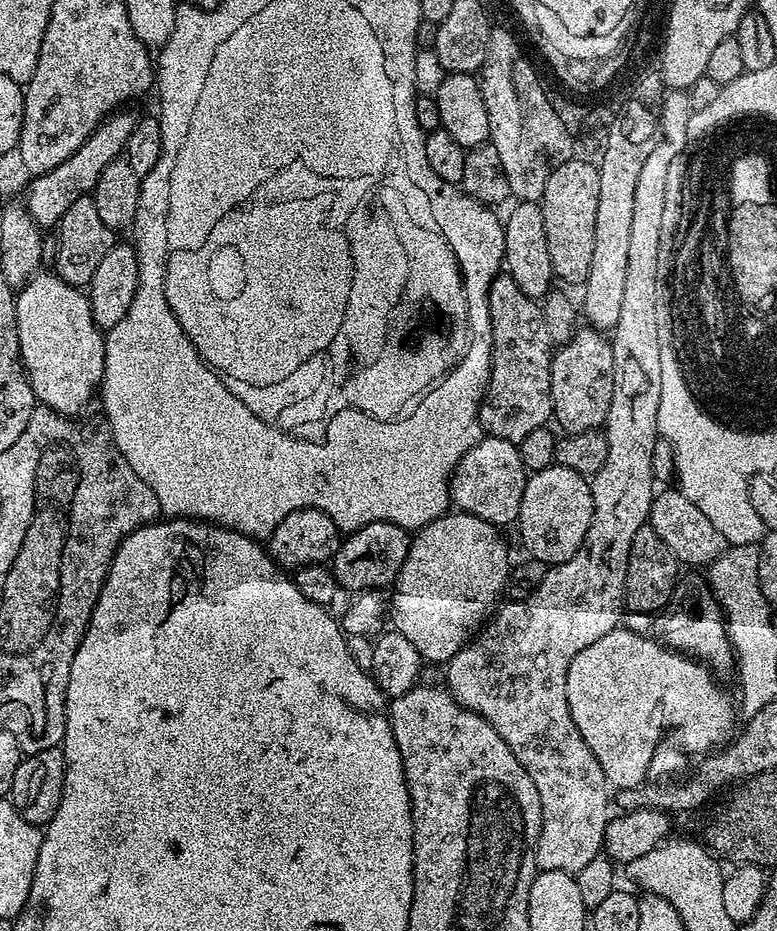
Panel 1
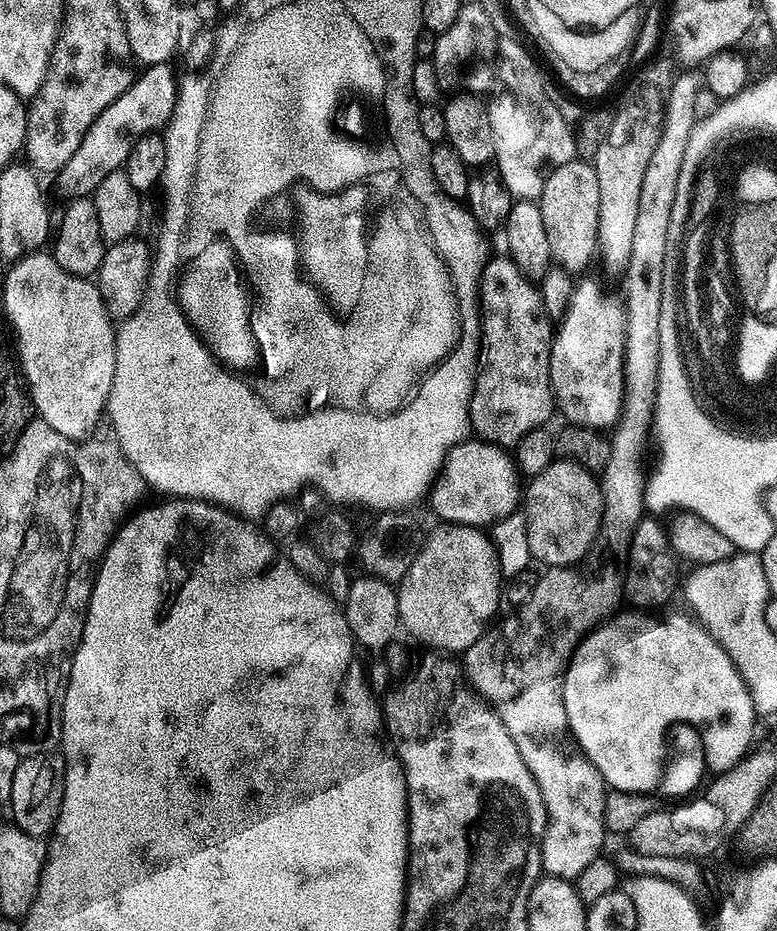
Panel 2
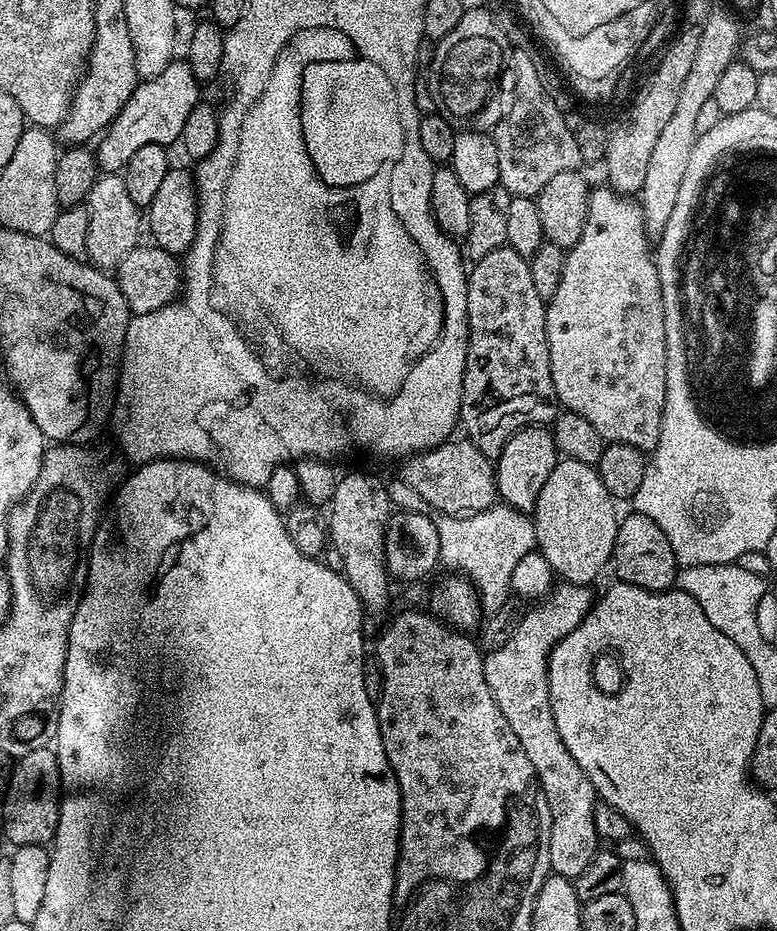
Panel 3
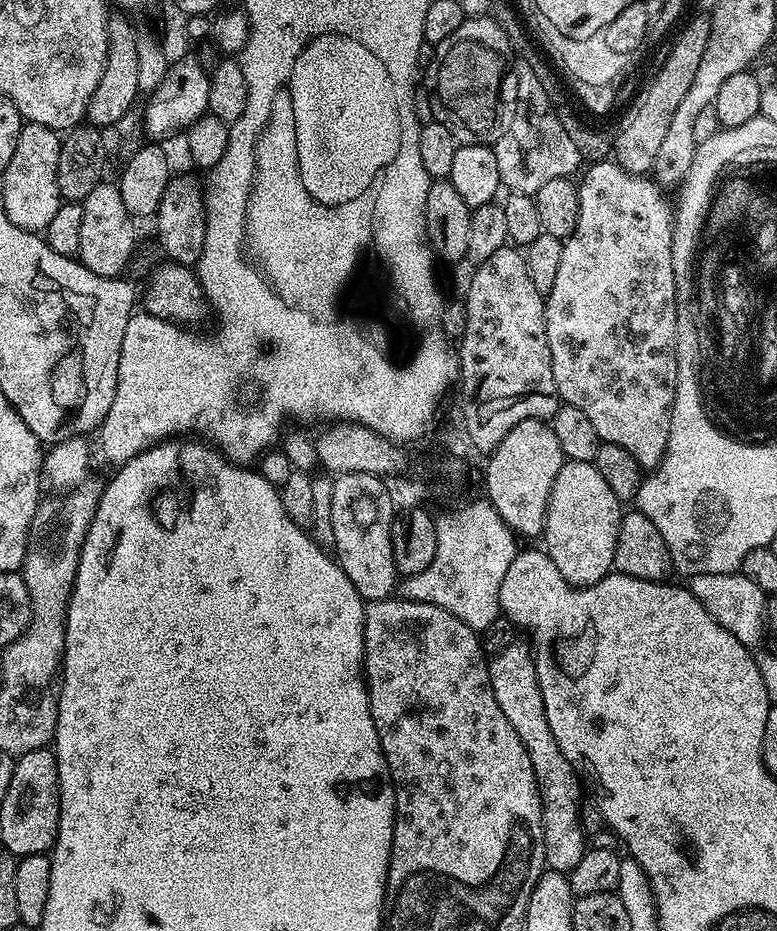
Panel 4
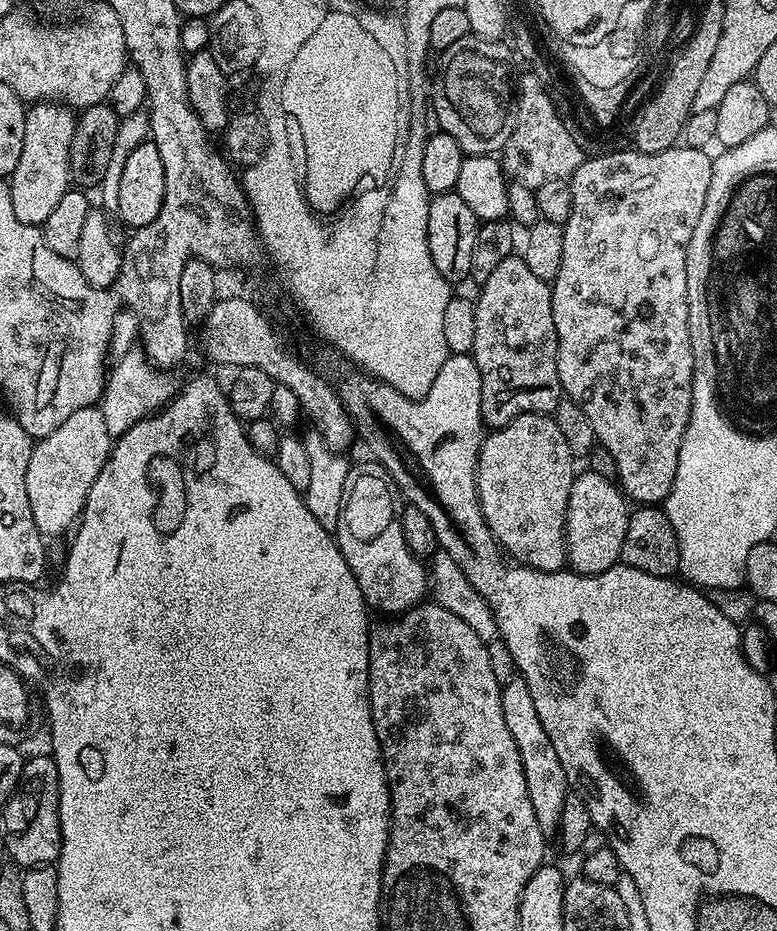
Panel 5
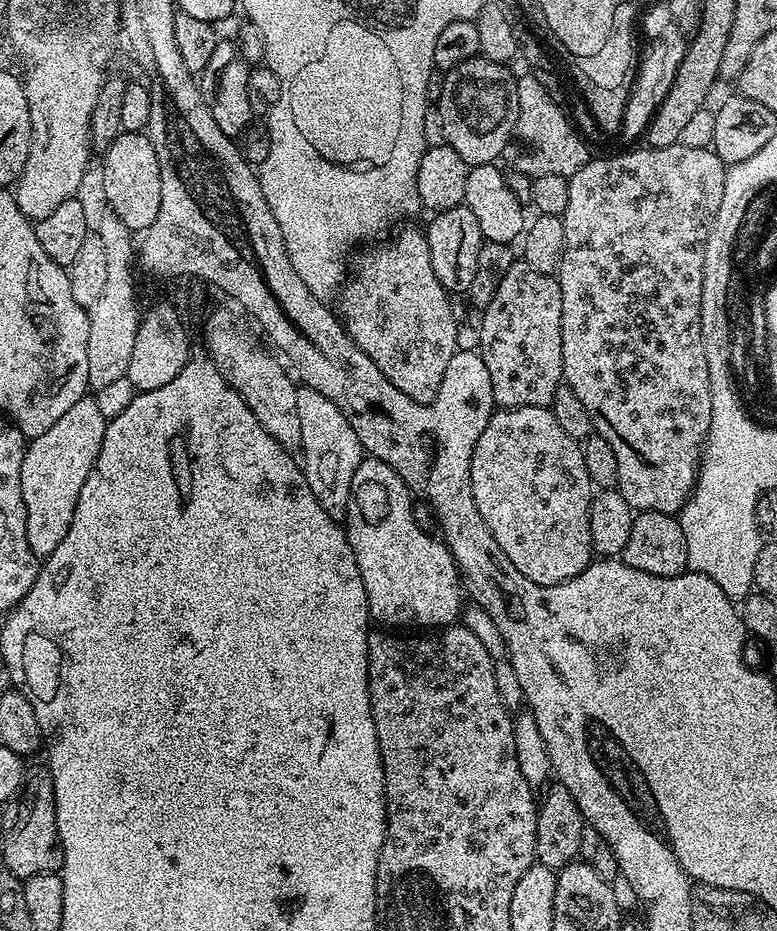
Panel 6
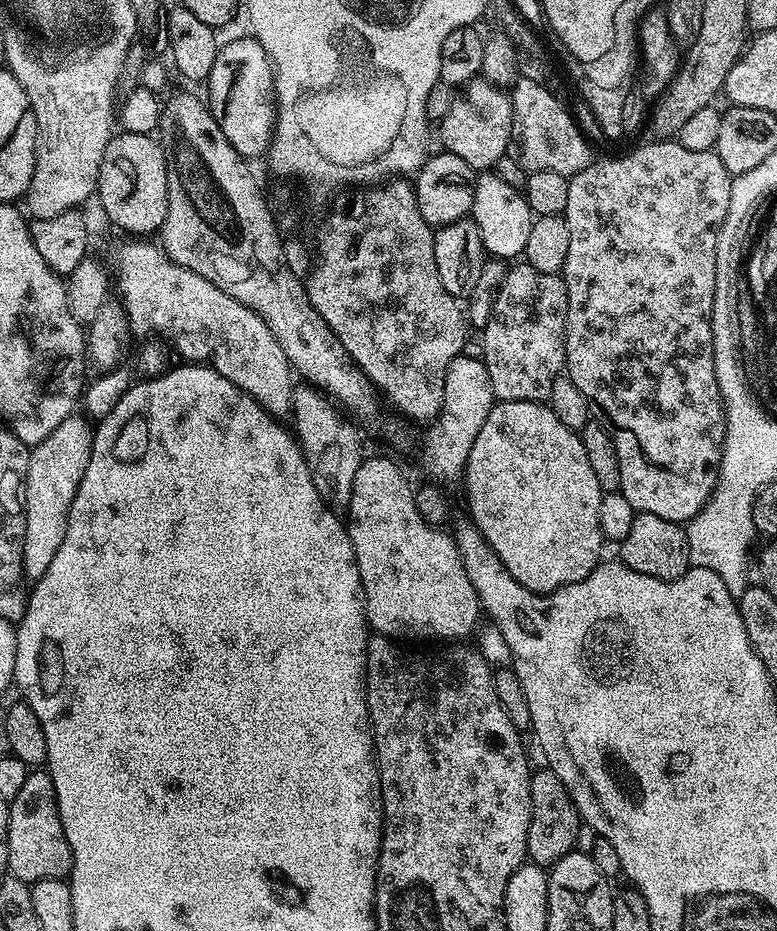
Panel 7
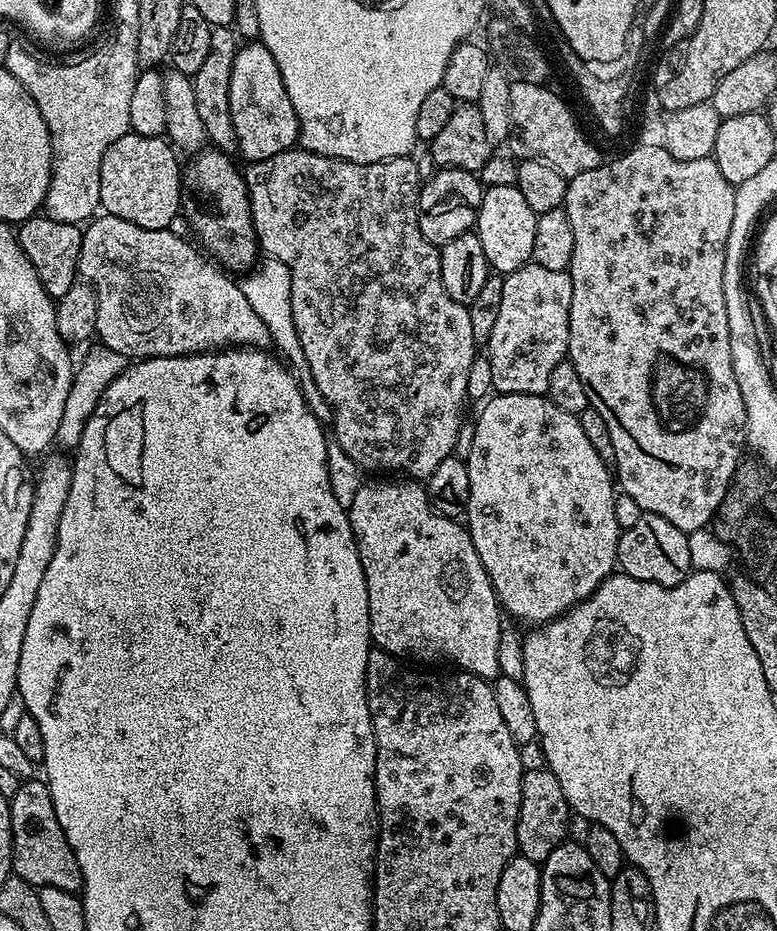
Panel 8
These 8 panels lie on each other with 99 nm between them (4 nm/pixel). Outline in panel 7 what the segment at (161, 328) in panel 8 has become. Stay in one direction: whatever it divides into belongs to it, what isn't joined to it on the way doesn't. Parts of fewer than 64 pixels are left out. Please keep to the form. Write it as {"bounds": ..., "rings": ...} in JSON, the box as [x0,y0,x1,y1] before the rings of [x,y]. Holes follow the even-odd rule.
{"bounds":[114,238,294,418],"rings":[[[128,238],[125,240],[128,240],[128,241],[126,241],[125,244],[122,245],[121,248],[118,249],[116,252],[116,272],[114,268],[114,292],[115,292],[115,295],[116,295],[116,292],[118,295],[120,295],[120,300],[118,299],[118,304],[119,304],[119,307],[123,308],[125,318],[128,320],[129,333],[131,333],[133,337],[135,337],[135,335],[136,336],[148,336],[144,338],[159,338],[161,341],[164,341],[164,342],[169,342],[168,340],[172,340],[173,345],[171,344],[171,347],[174,349],[174,352],[175,352],[174,347],[176,347],[177,354],[180,356],[184,356],[180,358],[183,358],[185,361],[188,361],[188,362],[203,362],[205,365],[211,366],[214,369],[214,371],[216,371],[218,374],[222,374],[225,380],[230,380],[234,382],[237,386],[239,386],[239,388],[243,392],[249,392],[249,394],[251,394],[251,396],[253,396],[255,400],[259,401],[259,403],[263,405],[263,407],[267,409],[268,412],[271,412],[273,416],[277,418],[284,418],[284,415],[285,415],[287,417],[289,413],[291,413],[292,411],[292,391],[294,389],[294,381],[292,382],[292,376],[294,377],[294,369],[292,365],[289,364],[288,359],[286,358],[286,354],[282,350],[282,346],[278,346],[278,338],[274,338],[274,334],[272,333],[272,328],[270,326],[266,326],[266,322],[264,321],[264,319],[261,318],[261,316],[259,316],[259,314],[256,313],[254,310],[245,306],[245,304],[243,304],[242,302],[238,302],[237,300],[235,300],[234,297],[232,297],[230,294],[226,294],[226,290],[218,290],[218,286],[214,286],[214,282],[210,282],[206,278],[202,278],[202,274],[198,274],[194,270],[188,270],[186,266],[179,264],[178,262],[172,260],[171,257],[168,256],[167,252],[164,251],[163,247],[161,247],[159,243],[151,244],[153,241],[148,238]]]}

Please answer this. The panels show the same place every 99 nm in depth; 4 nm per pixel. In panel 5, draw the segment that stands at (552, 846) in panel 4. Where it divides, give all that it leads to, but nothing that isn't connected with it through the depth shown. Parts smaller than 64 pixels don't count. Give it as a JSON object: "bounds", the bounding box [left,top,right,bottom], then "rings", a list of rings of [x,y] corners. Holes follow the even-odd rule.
{"bounds":[500,678,570,838],"rings":[[[519,678],[505,683],[500,690],[502,698],[502,718],[506,718],[506,727],[514,737],[514,746],[518,746],[518,754],[522,758],[522,770],[526,774],[526,790],[530,790],[530,806],[534,806],[534,818],[538,818],[538,826],[546,838],[559,833],[562,806],[570,795],[570,785],[566,778],[566,770],[562,770],[562,762],[558,762],[558,753],[554,751],[554,742],[550,742],[550,734],[542,727],[538,719],[538,709],[534,706],[534,697],[530,695],[530,686]]]}

